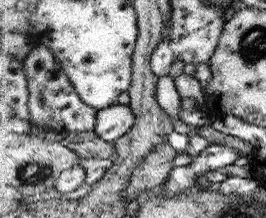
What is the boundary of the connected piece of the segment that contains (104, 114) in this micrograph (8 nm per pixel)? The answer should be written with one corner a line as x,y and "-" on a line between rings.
116,104
99,110
97,132
107,142
115,142
131,133
136,125
137,115
131,105

